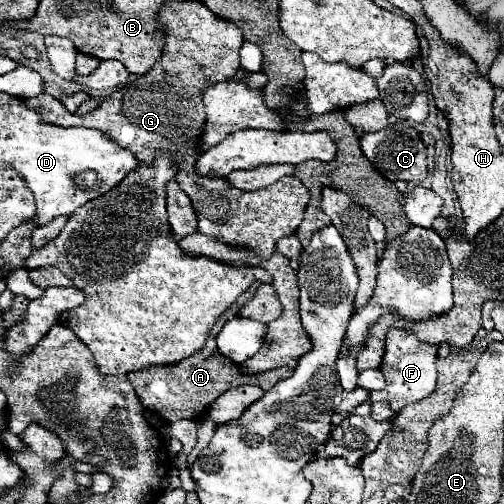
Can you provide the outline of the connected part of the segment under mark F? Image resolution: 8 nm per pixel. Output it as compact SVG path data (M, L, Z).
M391 330L387 334L387 346L385 346L385 356L381 364L381 372L385 376L385 388L371 392L371 402L385 400L395 412L399 412L407 404L415 404L431 396L437 388L435 360L437 360L437 346L429 346L413 338L413 334L405 334L403 330Z

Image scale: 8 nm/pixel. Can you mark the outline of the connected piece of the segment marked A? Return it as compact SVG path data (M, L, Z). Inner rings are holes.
M255 282L247 292L243 292L237 298L237 302L213 326L211 338L207 338L205 346L199 352L195 352L193 356L189 356L189 358L185 358L185 360L181 360L179 364L173 364L173 366L155 366L153 370L139 370L139 372L133 372L133 374L127 376L129 382L133 384L133 388L135 388L135 392L137 392L137 396L139 396L139 400L141 400L145 410L157 414L165 424L171 424L171 422L177 422L177 420L197 420L201 414L209 412L211 402L217 396L221 396L223 392L227 392L231 388L237 388L237 386L249 382L249 384L261 386L263 390L269 390L279 380L283 380L283 378L293 374L291 366L281 366L281 368L275 368L275 370L267 370L263 374L243 374L235 362L231 362L229 358L225 358L217 350L217 344L215 344L215 334L219 334L217 330L221 330L221 326L229 318L239 314L239 310L253 298L257 288L259 288L259 284Z

